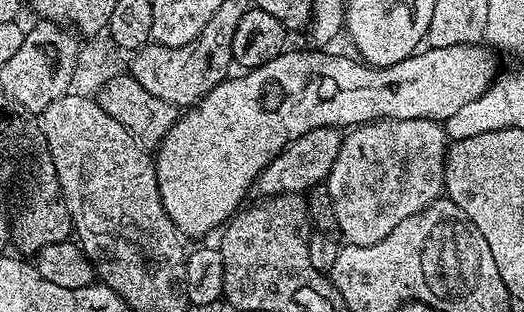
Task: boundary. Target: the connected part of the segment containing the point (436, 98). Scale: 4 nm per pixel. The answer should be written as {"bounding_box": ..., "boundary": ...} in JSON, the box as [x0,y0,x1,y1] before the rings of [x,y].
{"bounding_box":[154,43,500,236],"boundary":[[[477,43],[427,46],[404,57],[404,61],[396,61],[396,65],[387,67],[372,67],[357,57],[349,59],[346,55],[329,55],[326,49],[290,50],[283,50],[282,54],[264,65],[238,73],[242,75],[227,77],[201,101],[183,110],[158,146],[154,168],[160,201],[183,236],[217,232],[243,206],[242,198],[257,184],[258,174],[289,143],[296,141],[296,137],[304,137],[304,133],[312,133],[312,129],[321,127],[353,129],[363,123],[377,123],[379,119],[445,121],[452,117],[452,113],[468,105],[468,101],[476,101],[480,93],[494,84],[500,71],[494,60],[495,52],[489,46]]]}

